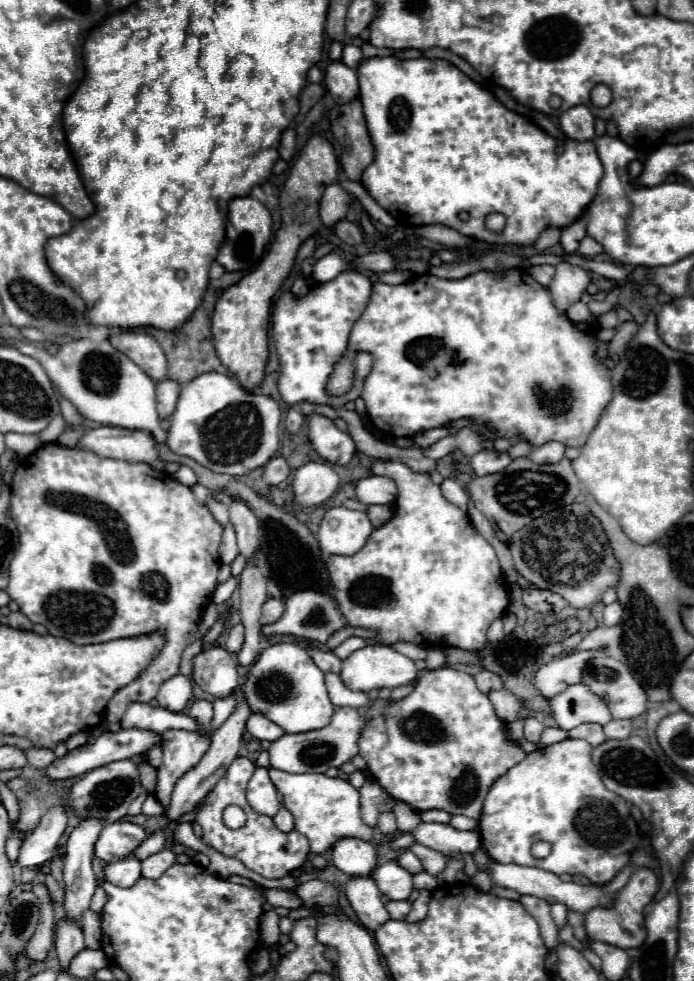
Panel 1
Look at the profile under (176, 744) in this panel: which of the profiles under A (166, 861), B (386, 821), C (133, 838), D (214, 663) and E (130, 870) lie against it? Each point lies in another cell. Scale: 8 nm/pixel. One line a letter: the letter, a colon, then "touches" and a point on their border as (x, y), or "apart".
A: apart
B: apart
C: apart
D: apart
E: apart

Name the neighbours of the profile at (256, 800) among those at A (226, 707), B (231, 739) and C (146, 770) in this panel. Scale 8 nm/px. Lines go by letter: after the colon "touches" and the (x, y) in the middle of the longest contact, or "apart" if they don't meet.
A: apart
B: apart
C: apart

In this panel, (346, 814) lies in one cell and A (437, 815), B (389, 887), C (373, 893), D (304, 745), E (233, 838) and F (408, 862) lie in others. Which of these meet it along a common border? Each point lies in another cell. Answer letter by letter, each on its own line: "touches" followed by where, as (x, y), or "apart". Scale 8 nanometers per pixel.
A: apart
B: apart
C: apart
D: touches (296, 773)
E: touches (306, 838)
F: apart

